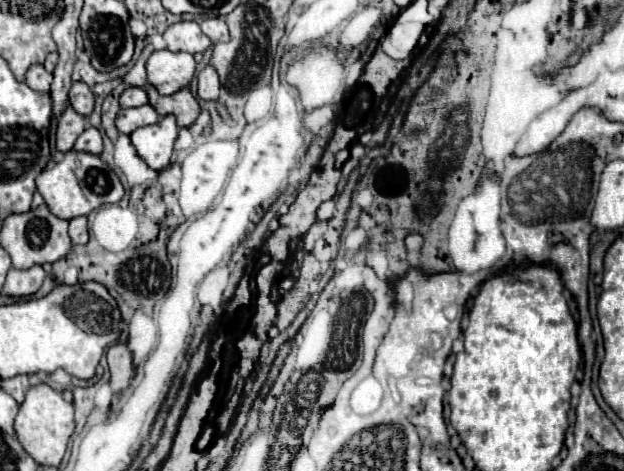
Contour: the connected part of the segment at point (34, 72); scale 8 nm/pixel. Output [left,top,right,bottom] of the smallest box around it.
[25,63,53,91]

